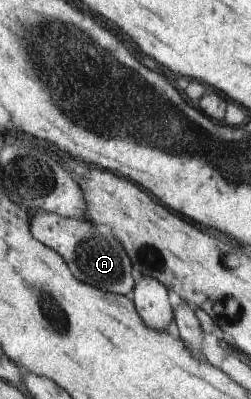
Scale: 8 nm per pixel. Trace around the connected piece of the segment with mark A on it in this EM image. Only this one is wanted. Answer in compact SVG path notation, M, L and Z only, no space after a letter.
M38 211L31 215L31 222L33 222L35 238L45 246L57 250L65 258L65 262L69 262L73 274L77 274L77 278L81 278L83 282L101 286L103 290L115 294L129 294L135 288L131 258L123 248L123 244L117 238L113 238L113 234L111 236L101 234L87 219L64 217L45 211Z

